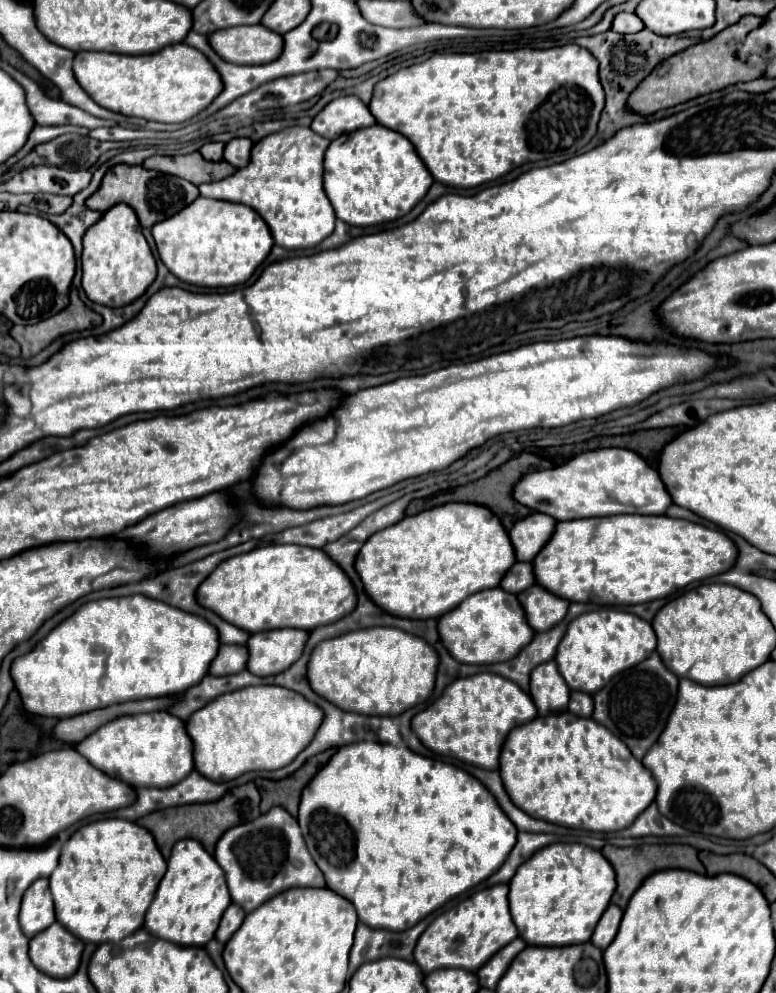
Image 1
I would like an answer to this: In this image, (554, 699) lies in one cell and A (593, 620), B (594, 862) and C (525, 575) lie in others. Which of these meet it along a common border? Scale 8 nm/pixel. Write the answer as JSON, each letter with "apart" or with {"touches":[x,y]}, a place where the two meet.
{"A":{"touches":[560,675]},"B":"apart","C":"apart"}

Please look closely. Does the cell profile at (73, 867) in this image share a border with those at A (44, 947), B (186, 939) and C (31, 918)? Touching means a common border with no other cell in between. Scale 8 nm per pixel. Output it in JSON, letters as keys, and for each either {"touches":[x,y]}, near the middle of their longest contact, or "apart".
{"A":{"touches":[70,931]},"B":{"touches":[155,892]},"C":{"touches":[52,899]}}

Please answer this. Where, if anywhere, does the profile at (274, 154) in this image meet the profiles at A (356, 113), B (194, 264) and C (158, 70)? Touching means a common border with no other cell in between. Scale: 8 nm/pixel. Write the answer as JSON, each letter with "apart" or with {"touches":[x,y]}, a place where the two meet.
{"A":{"touches":[319,134]},"B":{"touches":[249,207]},"C":"apart"}

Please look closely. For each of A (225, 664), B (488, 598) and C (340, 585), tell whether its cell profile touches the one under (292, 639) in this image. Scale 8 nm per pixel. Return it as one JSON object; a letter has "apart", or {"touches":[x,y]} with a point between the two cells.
{"A":{"touches":[247,655]},"B":"apart","C":{"touches":[280,628]}}

